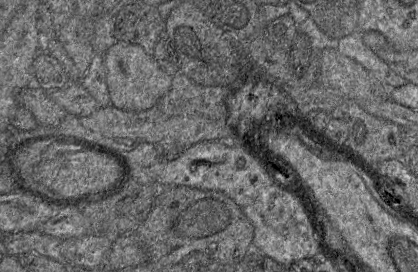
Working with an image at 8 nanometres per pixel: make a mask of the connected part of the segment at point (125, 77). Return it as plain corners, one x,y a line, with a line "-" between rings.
116,42
104,54
106,82
111,105
126,111
142,111
153,107
170,89
173,76
157,64
153,56
139,45

